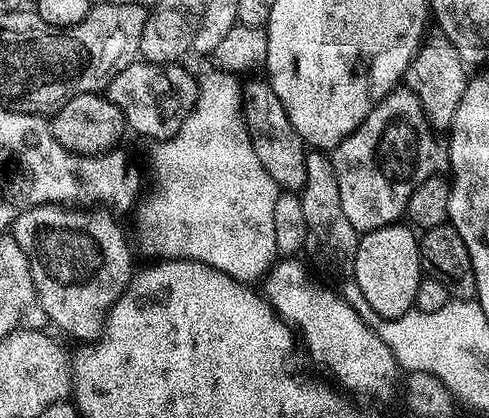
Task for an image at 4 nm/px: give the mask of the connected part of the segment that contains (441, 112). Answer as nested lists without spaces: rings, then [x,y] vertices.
[[[432,30],[425,35],[424,43],[420,45],[416,59],[408,68],[406,84],[418,98],[429,125],[437,133],[447,133],[454,122],[458,102],[462,102],[462,94],[466,94],[469,79],[469,69],[464,59],[458,54],[458,50],[454,50],[454,42],[450,42],[450,38],[446,38],[443,32]]]

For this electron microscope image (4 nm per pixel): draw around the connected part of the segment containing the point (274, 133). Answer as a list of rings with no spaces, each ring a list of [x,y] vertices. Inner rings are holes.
[[[252,78],[249,84],[243,85],[244,93],[244,121],[250,134],[250,142],[258,154],[258,162],[266,166],[266,174],[274,178],[276,187],[299,194],[306,182],[306,158],[308,152],[302,137],[294,126],[290,126],[290,118],[286,114],[286,106],[274,94],[267,79]],[[260,79],[260,80],[256,80]]]

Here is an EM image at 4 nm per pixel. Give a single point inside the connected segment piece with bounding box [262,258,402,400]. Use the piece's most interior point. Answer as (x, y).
(336, 337)

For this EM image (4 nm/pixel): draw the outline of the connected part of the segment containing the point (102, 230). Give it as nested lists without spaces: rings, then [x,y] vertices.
[[[43,204],[22,213],[10,229],[12,239],[22,246],[30,262],[34,290],[38,294],[38,302],[42,302],[42,310],[48,316],[48,324],[61,328],[76,342],[99,340],[100,333],[106,327],[108,311],[116,305],[134,275],[132,248],[111,215],[113,213],[108,210],[77,210],[72,206]]]

